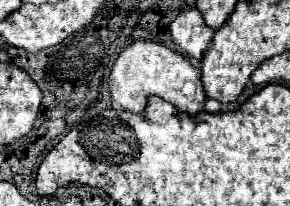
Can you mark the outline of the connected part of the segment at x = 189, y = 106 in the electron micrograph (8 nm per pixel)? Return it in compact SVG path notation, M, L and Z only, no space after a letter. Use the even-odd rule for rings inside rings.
M133 40L115 60L113 70L111 70L111 80L109 80L109 92L111 92L111 102L115 106L121 106L125 110L143 110L147 96L155 94L175 108L187 112L187 114L197 114L203 110L205 104L205 90L201 82L201 70L191 66L189 60L185 60L181 54L165 48L163 44L157 44L153 40Z

